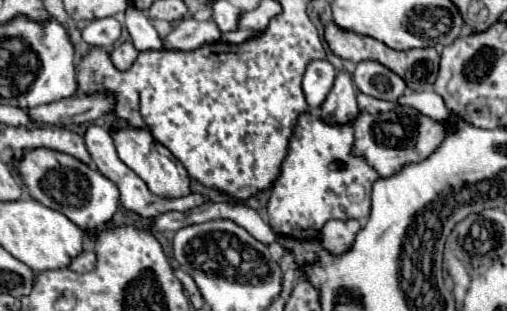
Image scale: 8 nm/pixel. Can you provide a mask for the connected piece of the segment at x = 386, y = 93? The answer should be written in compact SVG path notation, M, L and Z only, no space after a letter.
M377 61L357 63L357 69L353 73L353 83L365 95L371 95L371 97L377 97L383 101L393 101L393 103L405 91L403 79Z

